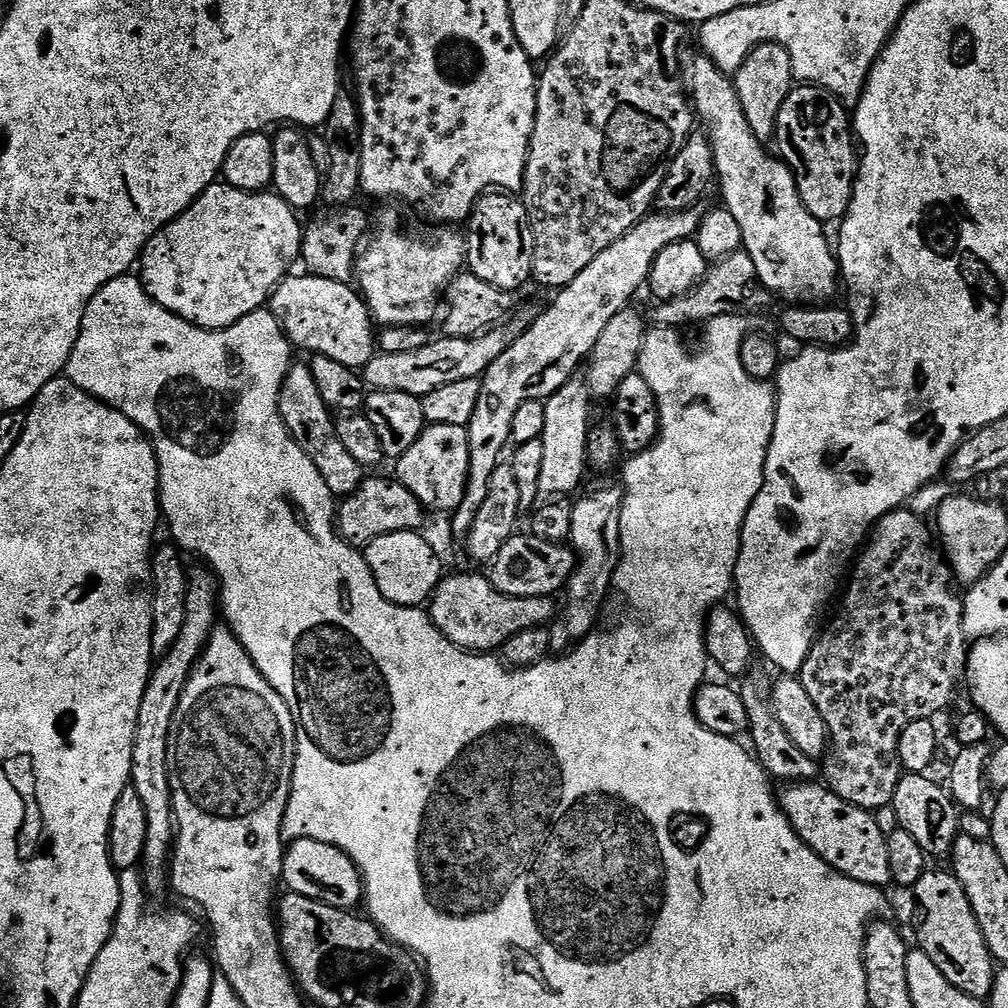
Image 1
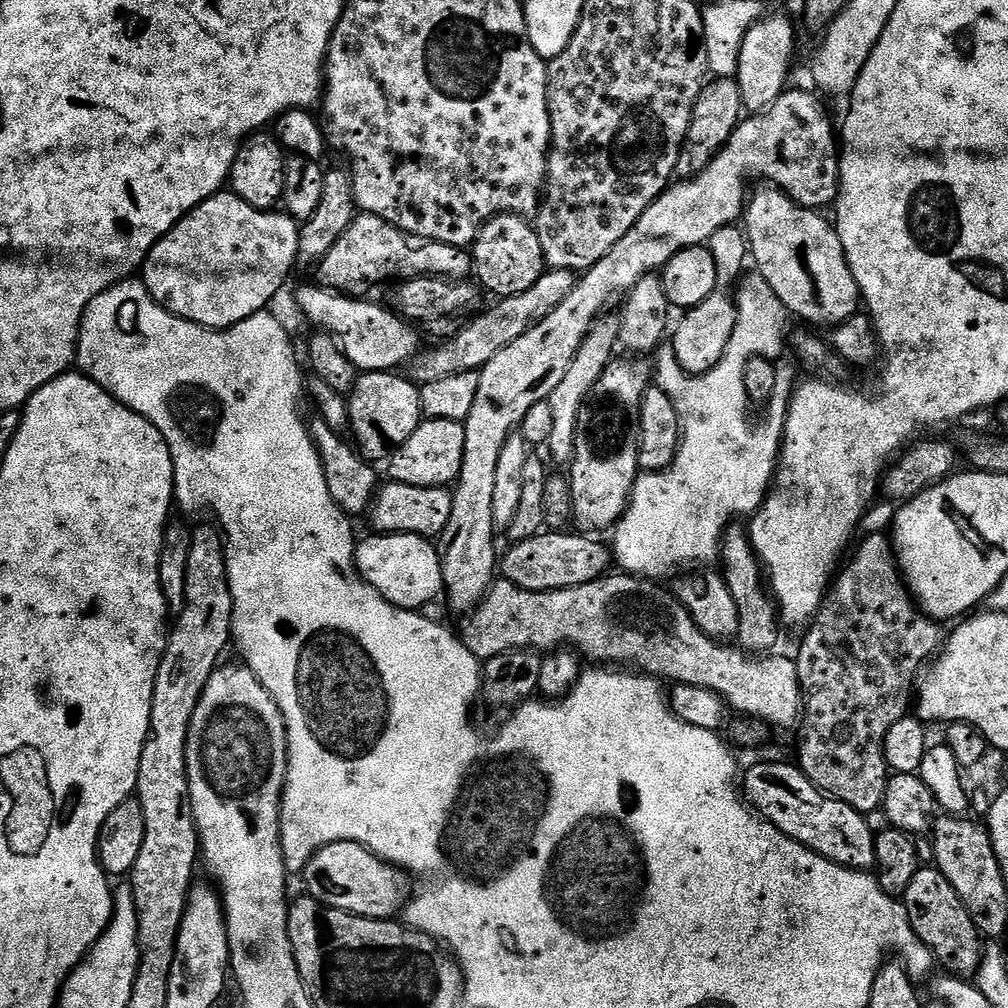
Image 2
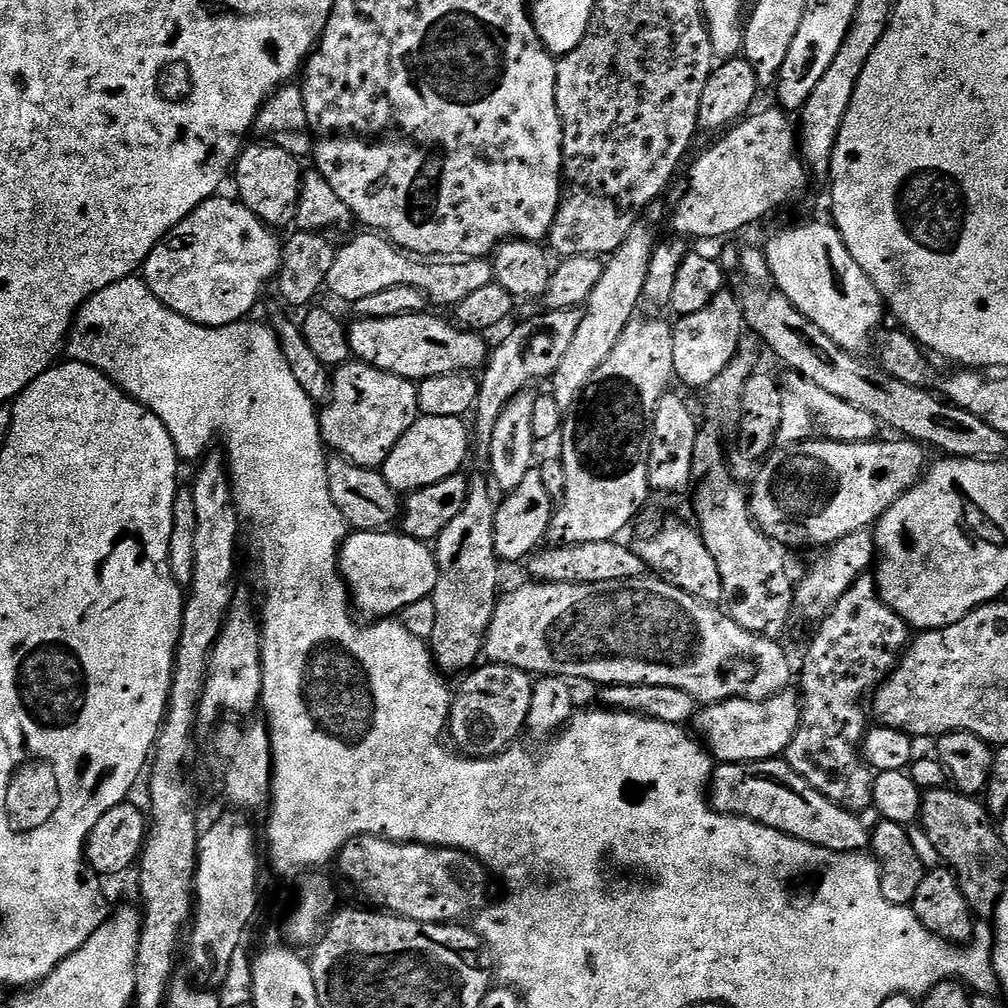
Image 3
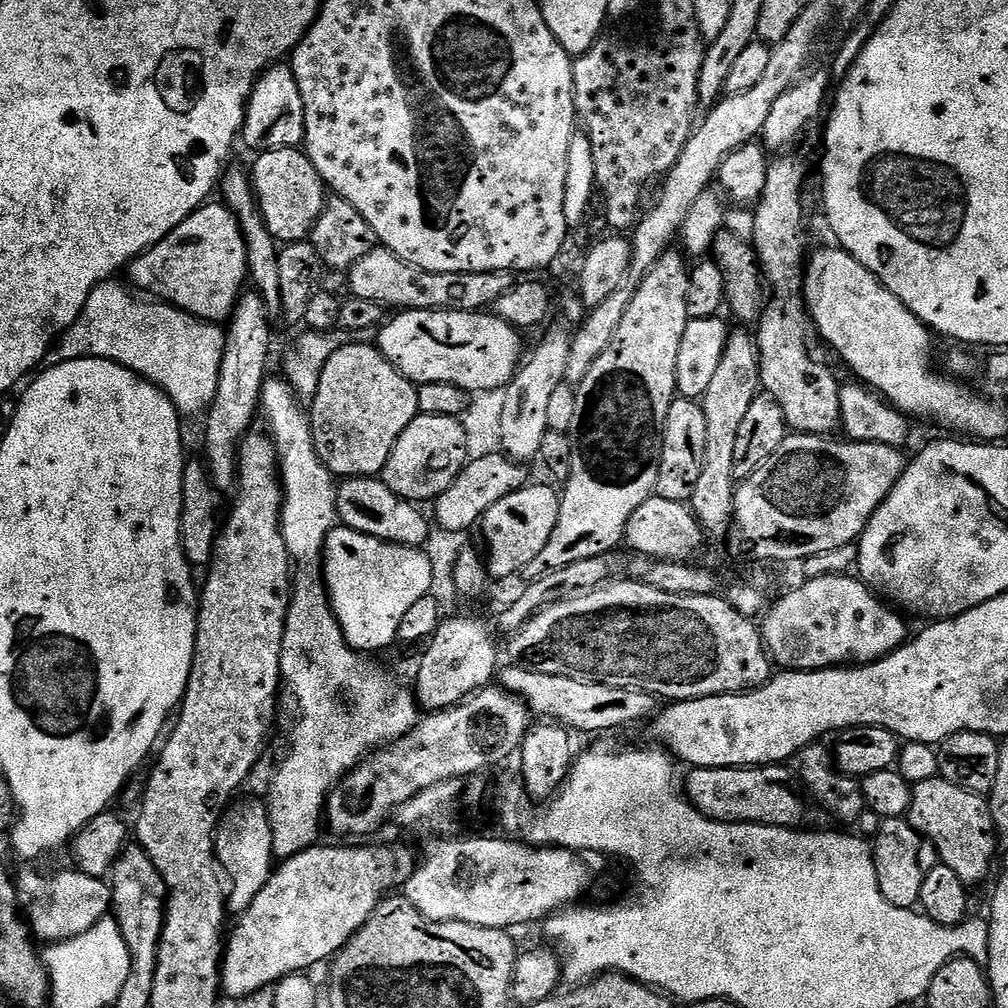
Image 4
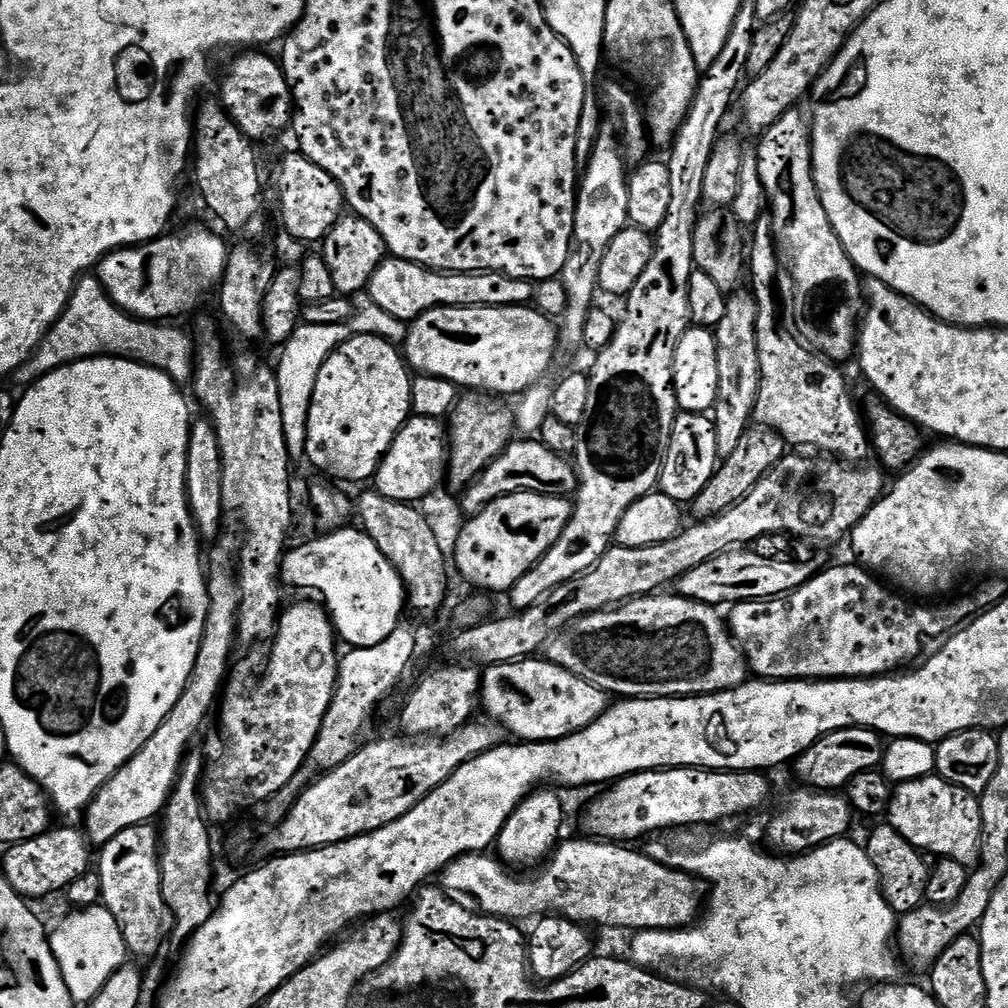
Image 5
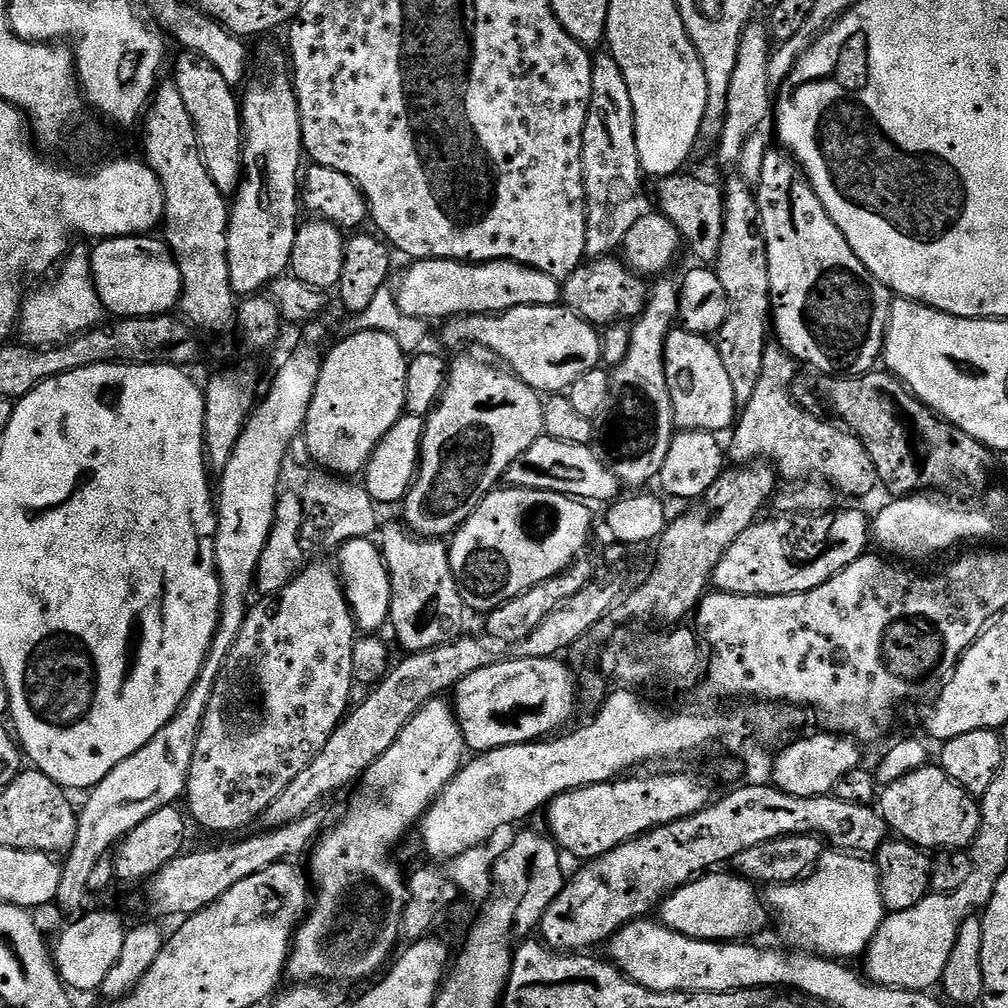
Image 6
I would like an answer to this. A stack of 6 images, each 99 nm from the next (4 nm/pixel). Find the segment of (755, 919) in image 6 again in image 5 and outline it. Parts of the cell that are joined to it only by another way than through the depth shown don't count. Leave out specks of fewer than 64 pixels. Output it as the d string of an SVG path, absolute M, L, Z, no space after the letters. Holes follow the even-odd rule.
M565 839L535 874L513 874L492 854L459 856L444 867L443 887L476 900L475 907L483 915L513 922L553 915L581 926L601 924L646 932L671 932L697 923L706 904L706 888L691 872L660 864L643 851L634 852L633 847L618 842L583 839Z

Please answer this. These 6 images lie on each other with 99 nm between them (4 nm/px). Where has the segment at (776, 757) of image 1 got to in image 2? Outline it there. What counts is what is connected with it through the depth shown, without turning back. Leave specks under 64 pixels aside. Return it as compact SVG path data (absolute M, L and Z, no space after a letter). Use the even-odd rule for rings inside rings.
M737 526L729 527L722 538L721 541L721 555L720 560L723 564L722 567L724 581L730 589L730 594L734 597L734 602L737 603L738 618L739 618L739 634L737 636L737 643L739 647L748 654L761 656L773 653L777 648L775 648L778 638L780 636L780 622L778 619L778 612L775 607L775 603L771 600L769 593L766 589L766 584L764 581L764 572L762 565L756 556L756 552L752 548L751 539L749 535Z

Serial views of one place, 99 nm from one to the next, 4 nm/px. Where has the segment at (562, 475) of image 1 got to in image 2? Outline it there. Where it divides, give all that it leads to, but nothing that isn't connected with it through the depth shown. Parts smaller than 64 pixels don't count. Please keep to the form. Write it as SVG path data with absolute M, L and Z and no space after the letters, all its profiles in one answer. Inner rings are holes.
M602 314L590 326L586 338L582 338L582 346L578 346L578 354L574 354L574 362L570 362L570 370L566 370L566 378L554 386L554 390L548 396L550 411L554 414L554 426L550 430L550 438L546 445L546 451L557 460L558 463L567 465L574 454L574 438L578 426L578 414L584 405L584 399L590 394L590 390L602 378L602 374L613 363L615 352L618 352L618 330L620 329L619 315Z

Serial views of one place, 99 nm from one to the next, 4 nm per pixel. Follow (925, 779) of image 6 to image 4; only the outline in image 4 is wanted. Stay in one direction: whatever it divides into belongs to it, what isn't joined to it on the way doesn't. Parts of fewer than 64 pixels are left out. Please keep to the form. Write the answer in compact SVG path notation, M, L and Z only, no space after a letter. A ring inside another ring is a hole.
M939 778L927 780L913 787L906 819L917 836L927 843L929 840L936 847L939 863L950 866L965 886L980 884L987 878L992 859L996 856L997 841L994 839L992 815L983 795L967 792Z

